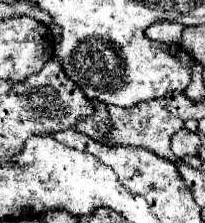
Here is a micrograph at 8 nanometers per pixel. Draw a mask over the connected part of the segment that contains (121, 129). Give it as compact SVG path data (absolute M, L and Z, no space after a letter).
M156 99L156 101L146 101L146 103L138 103L130 109L120 109L110 105L108 107L110 117L112 117L112 129L110 130L110 145L136 145L136 147L146 147L150 151L154 151L156 155L162 155L164 159L176 161L174 153L170 151L170 135L174 135L174 131L182 129L182 121L174 115L168 113L164 99Z

